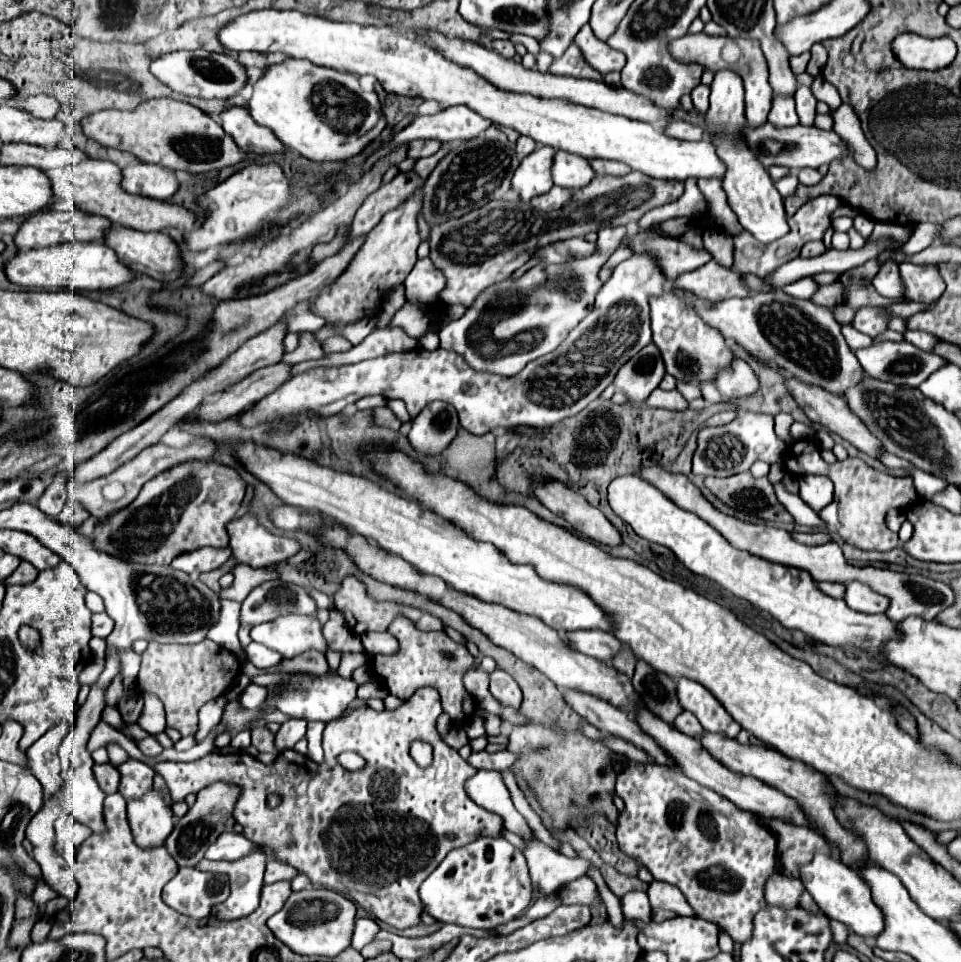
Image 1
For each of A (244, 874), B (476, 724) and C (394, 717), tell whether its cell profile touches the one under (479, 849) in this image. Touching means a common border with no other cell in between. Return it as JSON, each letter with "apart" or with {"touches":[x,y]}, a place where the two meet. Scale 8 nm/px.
{"A":"apart","B":"apart","C":{"touches":[437,867]}}

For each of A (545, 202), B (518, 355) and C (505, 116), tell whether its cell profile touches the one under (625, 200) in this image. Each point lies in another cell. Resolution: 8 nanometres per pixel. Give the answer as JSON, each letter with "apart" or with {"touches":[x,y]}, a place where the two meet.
{"A":{"touches":[551,210]},"B":{"touches":[487,286]},"C":{"touches":[657,177]}}

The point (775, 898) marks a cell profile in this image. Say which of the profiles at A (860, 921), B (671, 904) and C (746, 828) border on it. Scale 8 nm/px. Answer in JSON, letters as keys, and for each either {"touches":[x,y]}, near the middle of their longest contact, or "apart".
{"A":{"touches":[801,883]},"B":"apart","C":{"touches":[765,886]}}

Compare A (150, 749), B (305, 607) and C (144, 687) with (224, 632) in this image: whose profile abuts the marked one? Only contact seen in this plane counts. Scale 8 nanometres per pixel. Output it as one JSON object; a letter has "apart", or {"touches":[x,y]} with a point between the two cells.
{"A":"apart","B":{"touches":[240,614]},"C":{"touches":[223,647]}}

